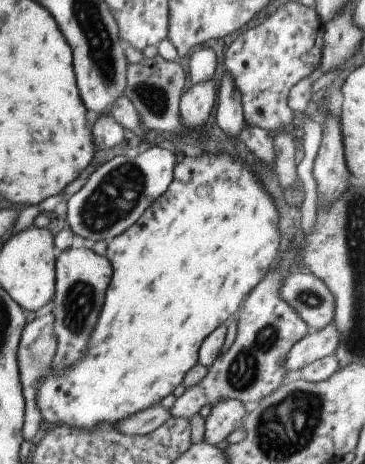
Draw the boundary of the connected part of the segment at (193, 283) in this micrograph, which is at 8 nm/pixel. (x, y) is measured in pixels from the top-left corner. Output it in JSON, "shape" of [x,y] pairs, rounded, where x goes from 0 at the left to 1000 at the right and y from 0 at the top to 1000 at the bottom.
{"shape":[[[562,325],[553,336],[529,338],[496,334],[477,366],[477,390],[460,403],[460,412],[414,438],[362,489],[293,522],[296,537],[290,537],[288,552],[307,569],[310,591],[296,616],[296,640],[285,640],[274,683],[263,692],[252,726],[247,726],[247,748],[241,748],[236,765],[225,774],[214,774],[214,782],[203,782],[203,791],[192,791],[192,800],[175,800],[170,808],[159,808],[159,804],[148,804],[148,793],[137,793],[137,800],[126,804],[126,817],[110,825],[104,851],[99,851],[99,869],[110,877],[104,886],[110,886],[115,903],[132,916],[142,912],[142,920],[186,916],[219,933],[247,933],[285,912],[318,922],[318,916],[340,903],[353,903],[384,886],[411,881],[422,871],[438,871],[449,856],[460,856],[488,830],[499,828],[510,804],[537,787],[542,752],[564,726],[595,705],[622,698],[647,679],[658,649],[696,627],[696,621],[721,601],[718,597],[737,584],[740,573],[751,571],[756,554],[762,554],[770,509],[762,476],[764,455],[748,427],[726,407],[707,375],[677,356],[666,338],[641,338],[625,325],[597,325],[592,332]]]}

